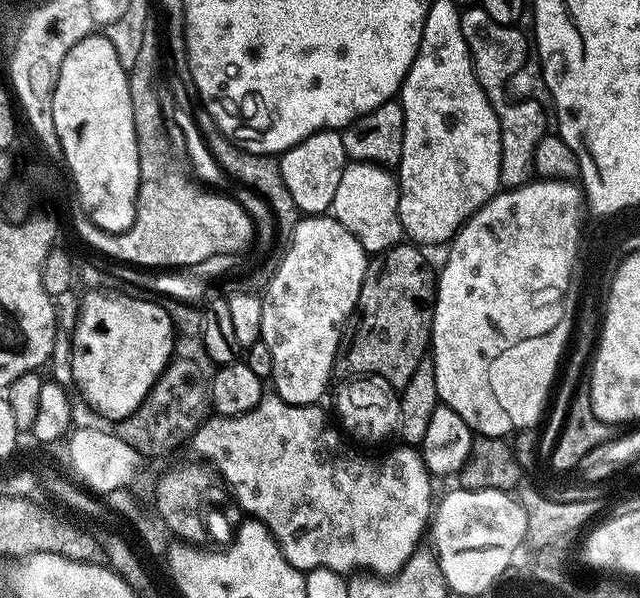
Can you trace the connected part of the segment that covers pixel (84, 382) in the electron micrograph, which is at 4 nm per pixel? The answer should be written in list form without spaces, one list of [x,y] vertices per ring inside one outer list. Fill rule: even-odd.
[[[88,289],[82,295],[79,303],[78,322],[73,327],[73,333],[70,335],[71,340],[71,382],[73,386],[79,389],[79,394],[84,403],[90,406],[96,415],[99,414],[103,418],[111,418],[110,420],[120,420],[130,416],[143,401],[146,400],[147,394],[154,388],[155,382],[159,375],[167,369],[167,363],[171,361],[175,352],[175,339],[177,337],[176,329],[172,325],[169,316],[162,304],[158,301],[152,300],[146,302],[145,300],[133,299],[130,296],[125,296],[119,293],[118,289]]]

